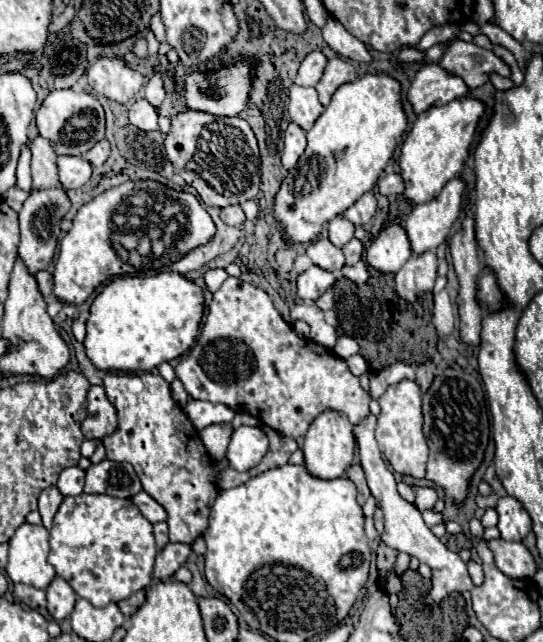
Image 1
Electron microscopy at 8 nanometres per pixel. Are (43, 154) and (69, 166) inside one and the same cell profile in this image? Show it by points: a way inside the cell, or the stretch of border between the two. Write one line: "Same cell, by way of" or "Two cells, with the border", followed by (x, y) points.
Two cells, with the border (57, 156), (56, 163), (58, 166), (58, 175), (61, 186)

